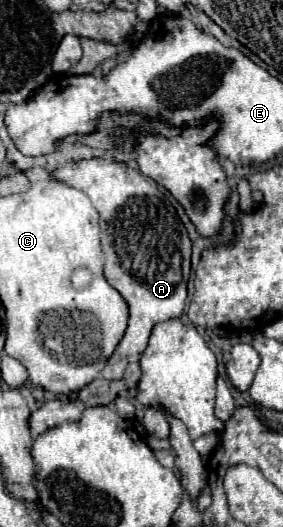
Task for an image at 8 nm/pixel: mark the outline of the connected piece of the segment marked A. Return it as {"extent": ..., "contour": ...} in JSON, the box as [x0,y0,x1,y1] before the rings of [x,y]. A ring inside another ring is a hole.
{"extent":[52,158,190,380],"contour":[[[92,158],[58,166],[52,172],[56,182],[68,184],[84,192],[100,216],[100,244],[104,252],[104,278],[118,290],[128,306],[128,326],[114,354],[108,358],[102,376],[108,380],[120,378],[128,358],[146,348],[152,326],[178,318],[186,304],[184,256],[190,240],[186,228],[158,184],[138,170],[114,158]]]}

